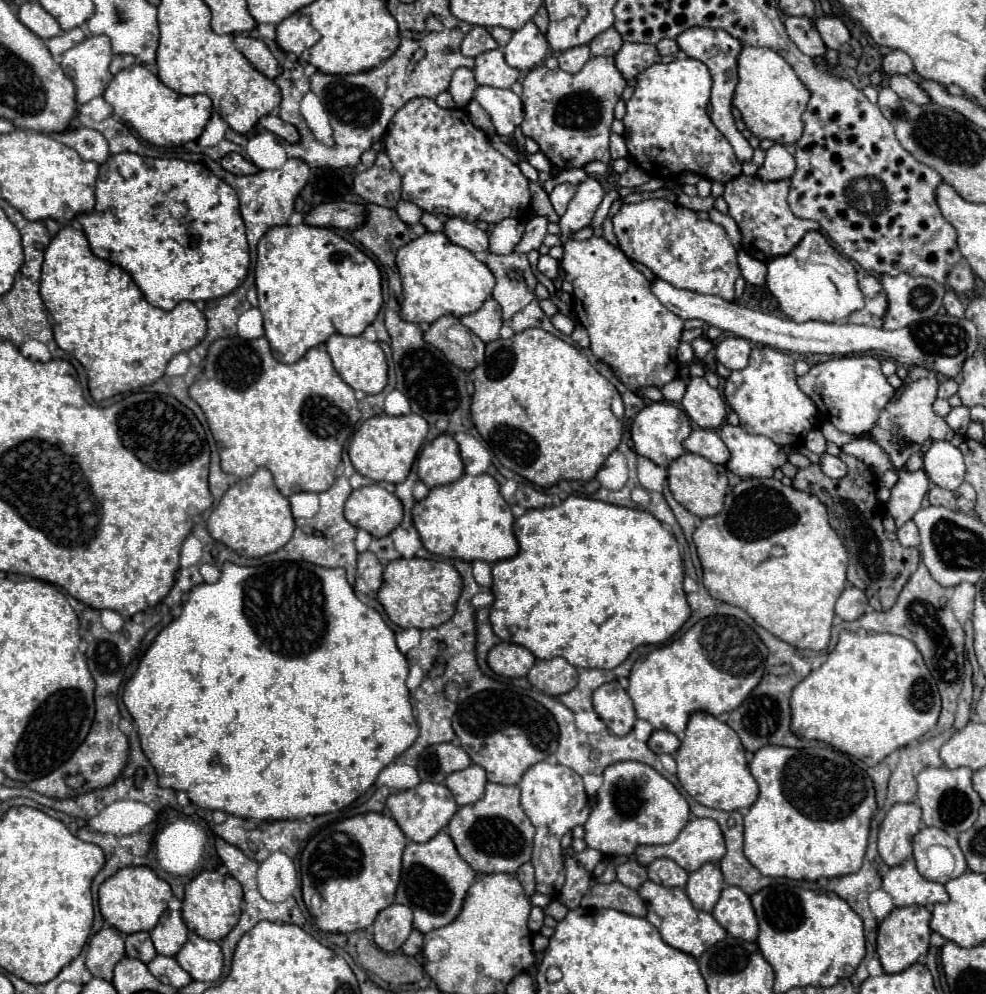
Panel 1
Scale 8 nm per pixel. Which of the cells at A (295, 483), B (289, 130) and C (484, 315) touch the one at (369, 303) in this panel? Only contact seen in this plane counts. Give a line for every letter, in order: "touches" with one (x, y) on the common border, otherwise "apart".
A: touches (281, 361)
B: apart
C: apart

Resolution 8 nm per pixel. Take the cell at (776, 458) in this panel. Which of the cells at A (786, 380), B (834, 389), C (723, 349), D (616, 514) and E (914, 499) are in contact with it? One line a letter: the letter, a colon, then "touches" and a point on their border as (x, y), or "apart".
A: touches (760, 434)
B: apart
C: apart
D: apart
E: apart

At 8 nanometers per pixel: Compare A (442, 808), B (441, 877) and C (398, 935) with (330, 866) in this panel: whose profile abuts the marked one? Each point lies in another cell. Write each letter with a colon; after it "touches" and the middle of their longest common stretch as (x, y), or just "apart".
A: touches (397, 824)
B: touches (401, 870)
C: touches (380, 911)

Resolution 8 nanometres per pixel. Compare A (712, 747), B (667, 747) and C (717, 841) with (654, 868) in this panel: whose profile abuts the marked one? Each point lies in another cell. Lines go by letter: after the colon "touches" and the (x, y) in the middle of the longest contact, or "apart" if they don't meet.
A: apart
B: apart
C: touches (672, 861)

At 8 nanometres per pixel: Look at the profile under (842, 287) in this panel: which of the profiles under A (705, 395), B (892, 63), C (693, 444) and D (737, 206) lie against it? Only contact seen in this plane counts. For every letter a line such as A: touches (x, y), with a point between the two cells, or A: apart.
A: apart
B: apart
C: apart
D: touches (794, 246)

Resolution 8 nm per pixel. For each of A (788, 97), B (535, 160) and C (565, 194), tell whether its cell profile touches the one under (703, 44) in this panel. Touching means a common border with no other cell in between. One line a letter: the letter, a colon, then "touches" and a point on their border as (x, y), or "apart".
A: touches (736, 75)
B: apart
C: apart

